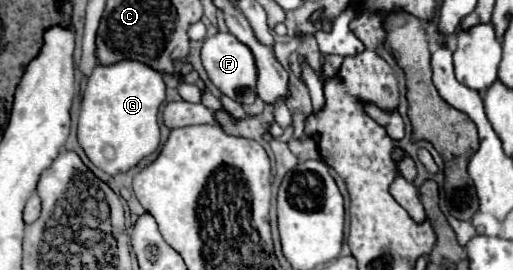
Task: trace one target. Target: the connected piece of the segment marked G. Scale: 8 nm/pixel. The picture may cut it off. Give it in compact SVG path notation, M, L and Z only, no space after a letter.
M118 61L118 65L96 65L86 83L80 119L78 143L88 159L108 175L132 169L146 155L152 155L160 145L158 109L166 99L162 73L142 65L140 61Z

